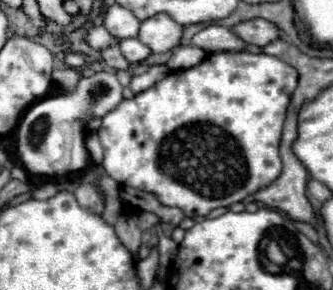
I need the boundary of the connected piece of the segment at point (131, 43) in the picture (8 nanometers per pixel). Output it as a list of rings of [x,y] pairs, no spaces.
[[[125,38],[125,40],[119,40],[119,46],[121,46],[123,56],[125,56],[131,64],[139,64],[139,62],[147,60],[147,56],[151,54],[149,46],[141,44],[139,38]]]

